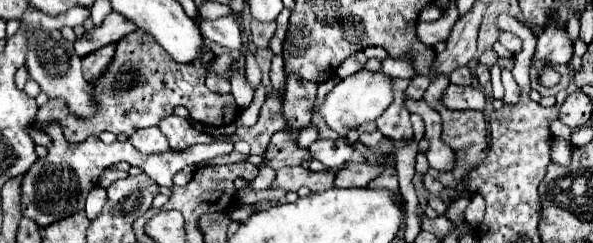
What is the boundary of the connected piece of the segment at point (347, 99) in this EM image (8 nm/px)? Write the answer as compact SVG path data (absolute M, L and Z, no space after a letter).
M366 68L358 70L356 74L348 76L346 80L340 80L332 92L326 96L324 104L320 106L320 114L324 116L326 124L336 130L340 136L346 136L348 130L358 128L366 122L374 122L382 112L392 104L394 100L394 88L392 88L392 78L386 76L382 70L370 72Z

